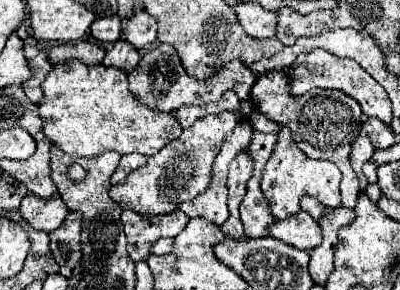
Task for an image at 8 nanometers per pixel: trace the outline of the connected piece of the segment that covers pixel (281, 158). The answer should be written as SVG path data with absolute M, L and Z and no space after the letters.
M282 127L282 131L278 133L278 143L262 173L262 193L268 201L272 215L276 219L286 219L300 211L300 197L306 193L316 197L326 207L340 207L340 203L342 203L340 189L338 189L340 177L342 177L340 169L332 161L306 159L306 155L302 155L298 145L290 137L290 129Z

